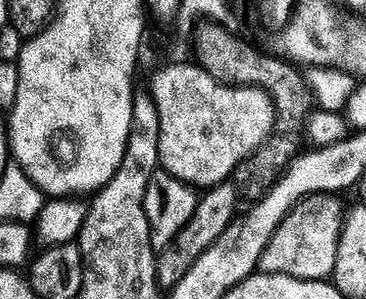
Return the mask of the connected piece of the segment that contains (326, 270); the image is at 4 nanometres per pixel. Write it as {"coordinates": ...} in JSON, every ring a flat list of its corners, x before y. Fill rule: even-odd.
{"coordinates":[[319,193,308,196,292,208,274,233,276,255,280,255,280,263,272,263,272,255,268,255,268,259,261,256,259,270,264,272,268,267,288,267,288,275,296,271,299,279,327,280,335,269,346,210,345,204,340,204,336,199,339,198,335,194]]}

